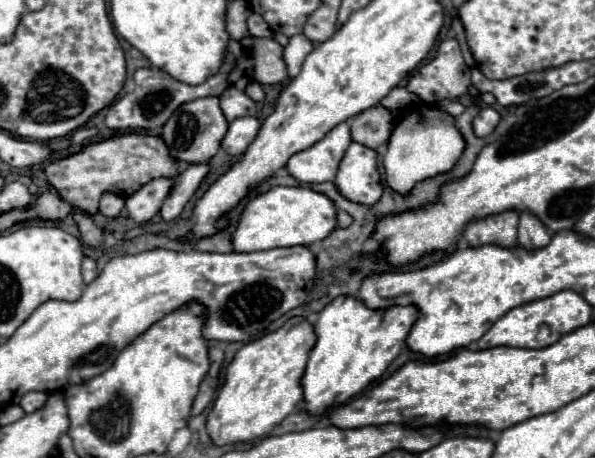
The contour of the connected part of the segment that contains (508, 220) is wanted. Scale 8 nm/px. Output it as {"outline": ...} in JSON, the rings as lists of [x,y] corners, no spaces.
{"outline":[[[502,212],[496,216],[488,216],[482,220],[474,220],[464,228],[464,238],[470,246],[486,246],[494,244],[500,248],[514,248],[516,242],[516,212]]]}

